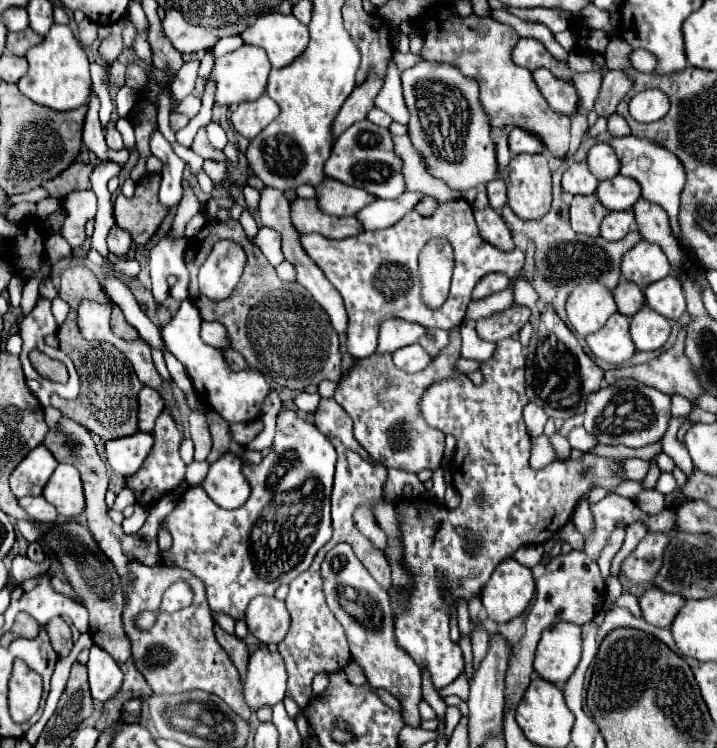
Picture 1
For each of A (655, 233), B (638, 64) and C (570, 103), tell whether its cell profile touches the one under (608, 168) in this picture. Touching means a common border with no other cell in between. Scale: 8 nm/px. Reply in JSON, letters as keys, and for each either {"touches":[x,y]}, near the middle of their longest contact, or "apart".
{"A":"apart","B":"apart","C":"apart"}

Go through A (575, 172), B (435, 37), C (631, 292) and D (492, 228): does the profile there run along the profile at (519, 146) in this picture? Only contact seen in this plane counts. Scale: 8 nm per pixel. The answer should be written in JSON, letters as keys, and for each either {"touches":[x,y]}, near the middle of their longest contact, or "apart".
{"A":"apart","B":{"touches":[528,133]},"C":"apart","D":"apart"}

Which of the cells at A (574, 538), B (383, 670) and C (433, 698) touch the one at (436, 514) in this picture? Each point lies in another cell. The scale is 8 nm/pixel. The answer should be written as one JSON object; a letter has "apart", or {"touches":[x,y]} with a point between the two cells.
{"A":{"touches":[562,526]},"B":{"touches":[394,634]},"C":{"touches":[430,678]}}

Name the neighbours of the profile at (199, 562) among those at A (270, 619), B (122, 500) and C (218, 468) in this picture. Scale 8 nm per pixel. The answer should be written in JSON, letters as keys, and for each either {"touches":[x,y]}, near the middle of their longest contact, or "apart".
{"A":{"touches":[253,598]},"B":"apart","C":{"touches":[233,508]}}

